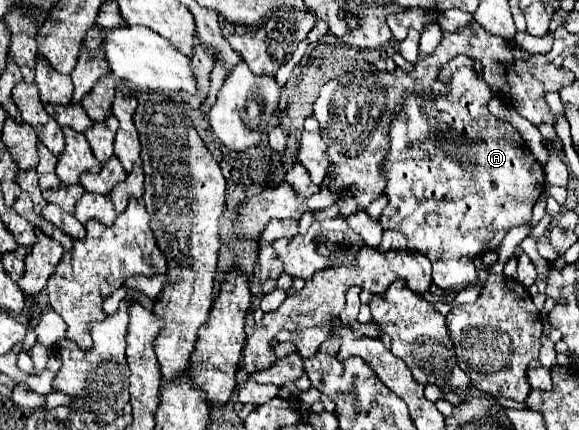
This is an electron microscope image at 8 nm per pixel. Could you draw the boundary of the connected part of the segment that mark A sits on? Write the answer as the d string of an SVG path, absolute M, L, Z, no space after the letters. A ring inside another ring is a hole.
M456 55L446 67L442 67L438 81L448 85L448 91L442 95L410 95L402 107L402 115L390 125L390 151L382 163L382 175L386 179L386 199L388 207L382 211L378 223L384 231L400 231L408 239L408 249L426 255L432 263L432 283L442 291L452 291L476 283L476 265L474 259L480 253L494 251L500 247L508 229L526 225L532 219L532 207L544 191L544 169L532 157L530 149L522 141L520 133L502 119L496 119L488 111L490 87L484 79L474 75L474 61L466 55ZM438 131L458 131L466 135L474 147L470 155L476 159L472 163L458 163L450 159L434 139Z

